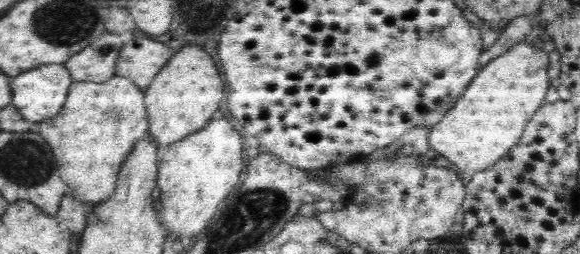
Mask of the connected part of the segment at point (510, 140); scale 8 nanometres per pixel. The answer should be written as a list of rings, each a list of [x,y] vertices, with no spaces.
[[[524,41],[489,61],[443,120],[430,129],[430,149],[454,163],[464,181],[469,181],[475,172],[493,168],[521,141],[533,115],[546,105],[551,88],[547,69],[548,47],[541,49]]]

